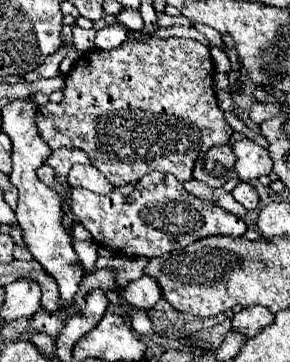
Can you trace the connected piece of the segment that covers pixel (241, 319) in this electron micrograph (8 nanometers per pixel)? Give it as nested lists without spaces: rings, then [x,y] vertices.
[[[255,305],[255,307],[245,307],[245,309],[241,309],[239,313],[235,313],[233,319],[231,319],[231,327],[233,327],[235,331],[239,331],[239,333],[251,337],[251,335],[255,335],[259,329],[267,327],[267,325],[271,323],[271,319],[273,319],[273,315],[271,315],[265,307],[257,307],[257,305]]]

